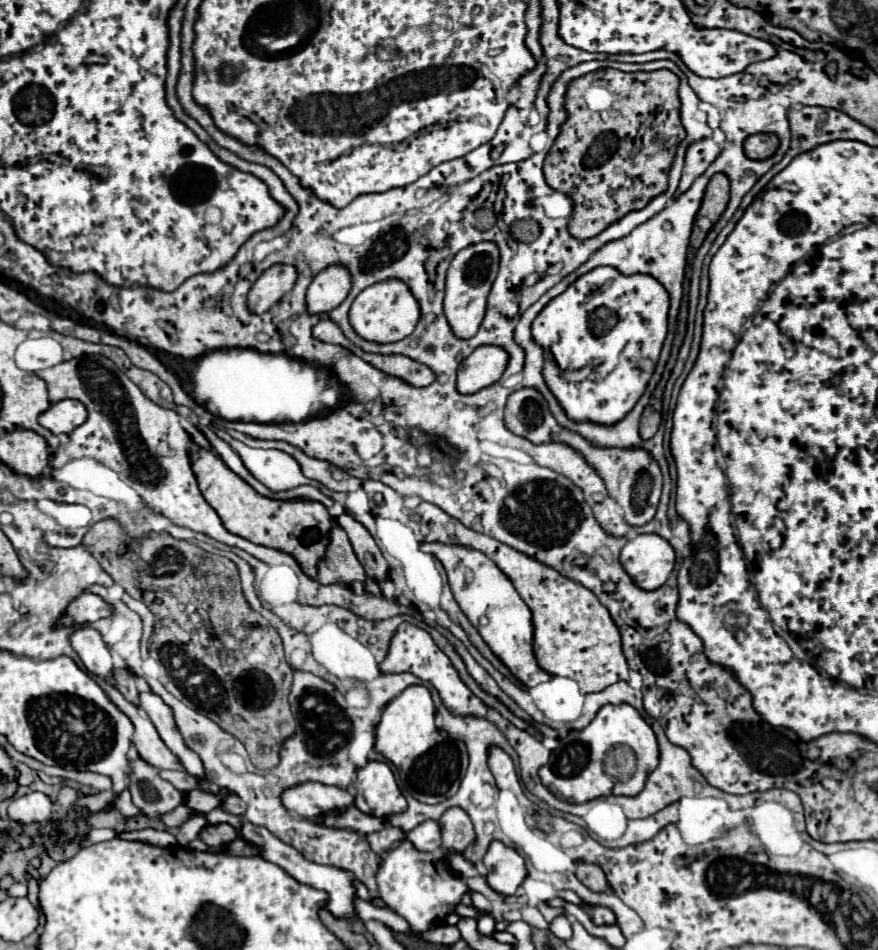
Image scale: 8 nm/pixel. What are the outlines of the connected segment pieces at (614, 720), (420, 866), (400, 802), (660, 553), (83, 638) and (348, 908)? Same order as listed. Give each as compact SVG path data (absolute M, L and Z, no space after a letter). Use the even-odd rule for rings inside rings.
M606 704L600 708L598 716L584 730L570 730L566 736L560 736L560 746L552 752L550 760L540 768L542 784L566 802L588 802L608 794L636 796L642 792L646 776L658 766L658 742L654 730L630 704ZM616 744L626 744L636 756L636 770L626 780L610 778L604 772L604 752Z
M402 840L398 848L388 850L382 856L382 864L376 872L380 898L390 910L404 916L414 932L426 932L434 928L432 922L436 918L444 918L446 914L454 912L454 906L460 904L460 898L468 892L466 882L460 880L462 878L454 878L444 858L432 852L416 850L408 840Z
M370 760L366 766L358 768L354 788L358 790L354 804L366 814L388 818L406 810L406 798L402 796L394 772L386 762Z
M638 534L622 548L620 562L640 588L656 590L674 568L674 548L658 534Z
M80 626L70 634L70 644L78 652L86 670L110 680L112 658L98 630L90 626Z
M244 822L242 826L242 836L252 842L254 846L258 846L260 850L260 856L278 864L280 868L284 868L290 876L294 876L298 882L302 884L310 884L318 890L324 890L328 894L328 900L326 900L326 910L332 912L336 918L342 918L346 922L354 922L358 916L356 916L356 910L354 910L354 900L356 900L356 888L354 888L354 880L356 876L350 872L350 870L342 870L342 868L336 868L336 866L324 866L324 864L316 864L316 862L310 862L306 860L298 850L294 850L292 846L284 844L282 840L278 840L276 836L272 836L266 828L262 826L254 826L250 822Z

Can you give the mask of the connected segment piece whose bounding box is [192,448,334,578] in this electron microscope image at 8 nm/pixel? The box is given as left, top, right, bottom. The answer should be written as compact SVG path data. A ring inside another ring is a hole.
M198 448L196 450L196 458L192 458L192 470L198 478L198 484L200 484L200 492L202 496L206 498L206 502L218 512L218 516L222 518L222 524L228 532L232 534L238 534L242 538L248 538L256 544L262 544L262 546L270 546L270 548L276 548L276 550L282 550L282 552L288 552L292 554L300 566L304 568L304 572L310 576L310 578L316 578L316 566L318 566L318 560L324 556L326 552L326 546L328 546L328 532L334 524L332 516L328 514L328 510L320 504L320 502L314 502L314 500L270 500L262 494L258 494L248 482L244 482L238 474L234 474L222 460L216 452L212 450L204 450L204 448Z

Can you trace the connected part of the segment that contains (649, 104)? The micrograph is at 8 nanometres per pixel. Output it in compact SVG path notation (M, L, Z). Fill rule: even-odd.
M598 70L570 84L566 110L568 120L546 156L544 176L552 188L572 196L572 228L590 228L590 238L594 238L628 212L642 210L668 188L668 168L678 142L686 138L680 122L678 76L670 70L634 74ZM590 86L604 86L616 94L612 108L592 112L584 102Z

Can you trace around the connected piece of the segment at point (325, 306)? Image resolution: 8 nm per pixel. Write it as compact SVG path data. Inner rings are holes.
M330 264L326 270L318 272L308 286L306 294L306 304L312 314L326 314L334 310L350 292L352 282L350 282L350 272L346 266Z

